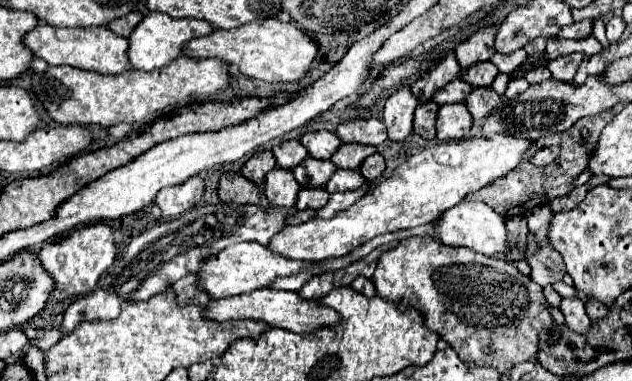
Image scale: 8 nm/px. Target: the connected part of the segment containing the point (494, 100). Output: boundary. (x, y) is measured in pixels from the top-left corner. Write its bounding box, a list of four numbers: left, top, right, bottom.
[465,87,501,119]

